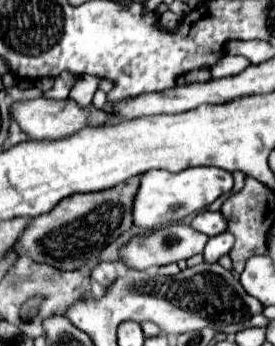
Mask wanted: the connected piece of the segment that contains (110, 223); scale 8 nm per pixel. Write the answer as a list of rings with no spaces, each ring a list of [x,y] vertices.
[[[134,177],[106,191],[70,195],[70,199],[62,199],[54,211],[30,221],[18,239],[18,255],[26,255],[32,261],[48,263],[56,269],[68,271],[86,265],[88,261],[96,259],[100,251],[110,245],[120,233],[132,227],[132,209],[138,187],[140,177]]]

